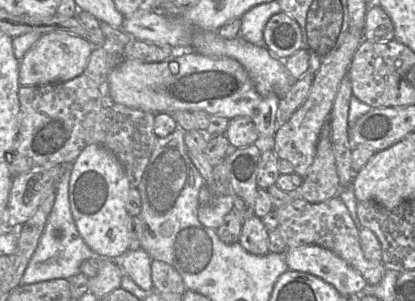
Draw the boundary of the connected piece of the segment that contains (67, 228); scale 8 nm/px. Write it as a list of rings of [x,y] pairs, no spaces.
[[[72,164],[65,166],[64,174],[56,189],[56,199],[48,218],[44,232],[26,270],[21,278],[20,285],[28,285],[52,279],[69,279],[80,272],[80,266],[87,259],[112,259],[104,257],[93,251],[81,237],[74,221],[69,186],[72,173]]]

